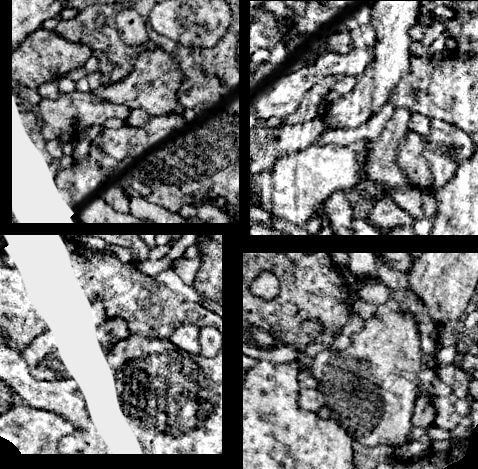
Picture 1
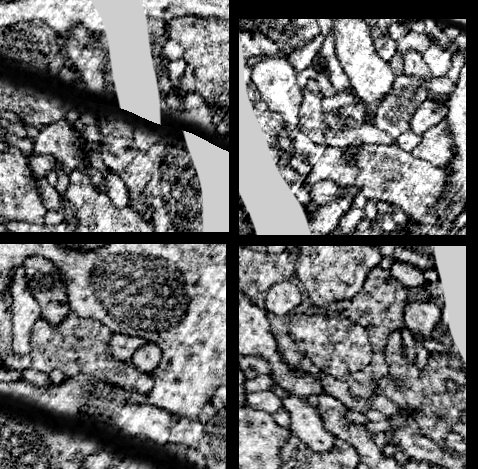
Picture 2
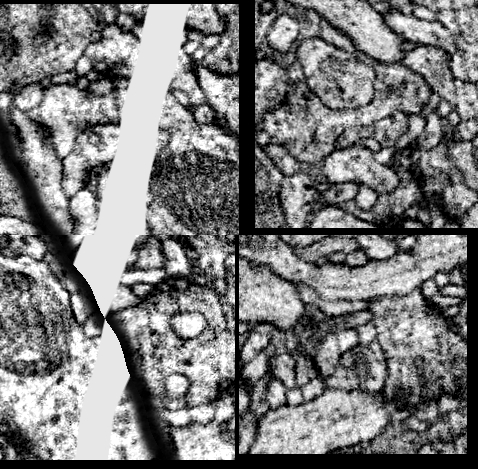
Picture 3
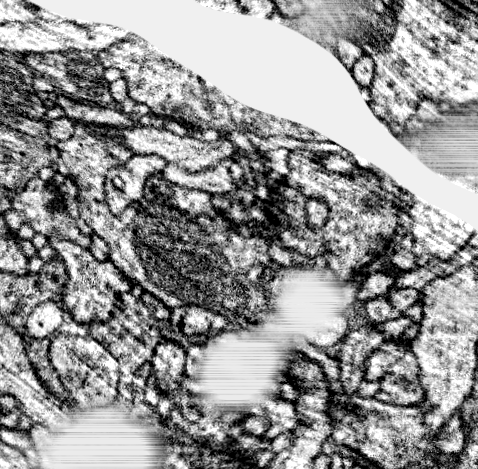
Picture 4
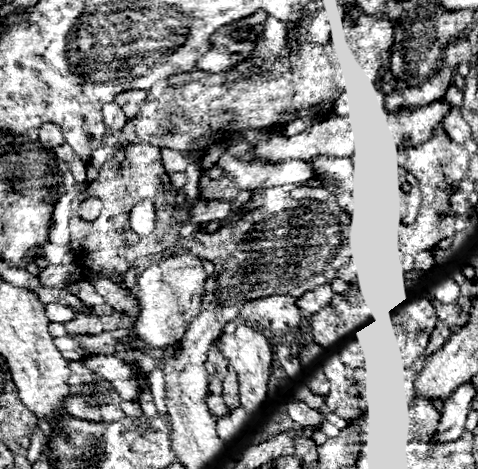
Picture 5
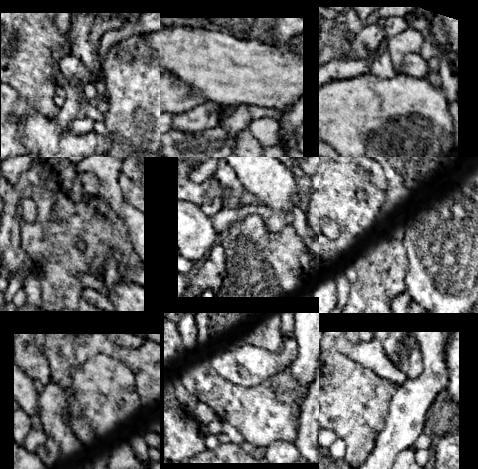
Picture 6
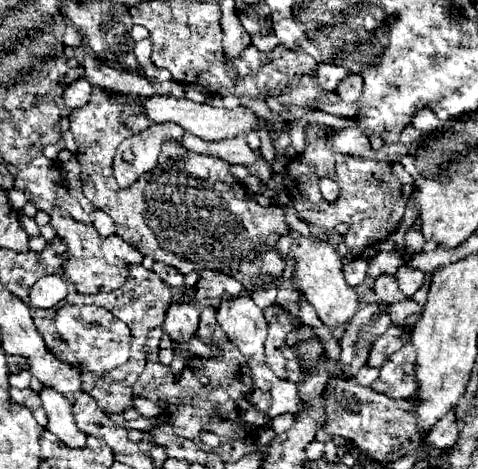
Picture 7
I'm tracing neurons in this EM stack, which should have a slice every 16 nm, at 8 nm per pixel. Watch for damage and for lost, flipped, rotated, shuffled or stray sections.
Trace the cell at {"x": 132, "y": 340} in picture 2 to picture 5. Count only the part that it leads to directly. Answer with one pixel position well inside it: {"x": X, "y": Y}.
{"x": 131, "y": 102}

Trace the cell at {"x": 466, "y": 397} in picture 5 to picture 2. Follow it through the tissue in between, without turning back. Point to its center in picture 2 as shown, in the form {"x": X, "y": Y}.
{"x": 306, "y": 425}

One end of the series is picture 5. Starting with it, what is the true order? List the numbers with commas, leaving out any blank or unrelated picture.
5, 3, 1, 4, 7, 6, 2

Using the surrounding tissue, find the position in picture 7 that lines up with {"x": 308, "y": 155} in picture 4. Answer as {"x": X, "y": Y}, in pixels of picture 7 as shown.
{"x": 324, "y": 131}

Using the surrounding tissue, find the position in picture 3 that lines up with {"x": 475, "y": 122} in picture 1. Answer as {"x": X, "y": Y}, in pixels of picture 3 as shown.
{"x": 401, "y": 373}

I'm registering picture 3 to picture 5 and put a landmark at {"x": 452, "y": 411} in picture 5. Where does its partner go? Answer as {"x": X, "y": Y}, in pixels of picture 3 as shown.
{"x": 416, "y": 32}

